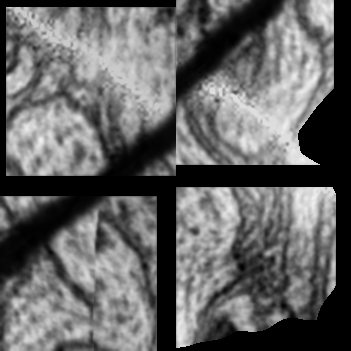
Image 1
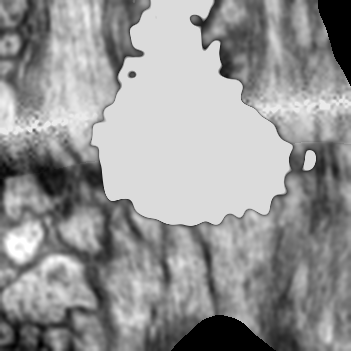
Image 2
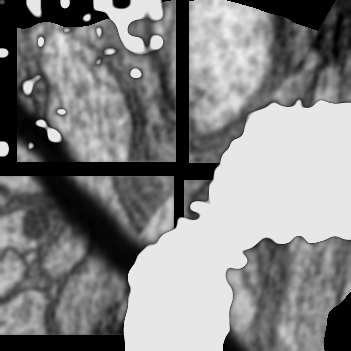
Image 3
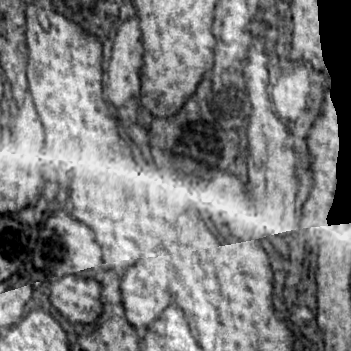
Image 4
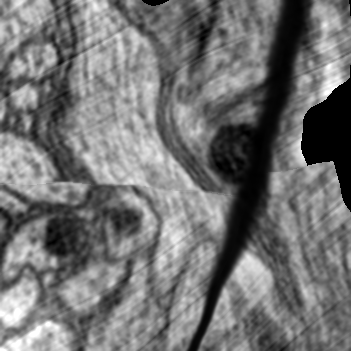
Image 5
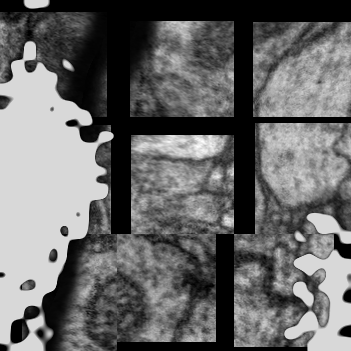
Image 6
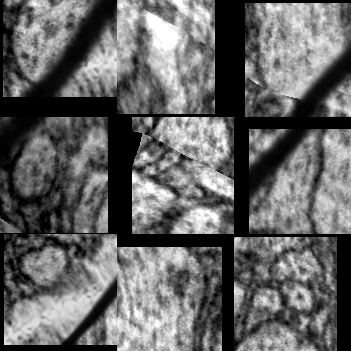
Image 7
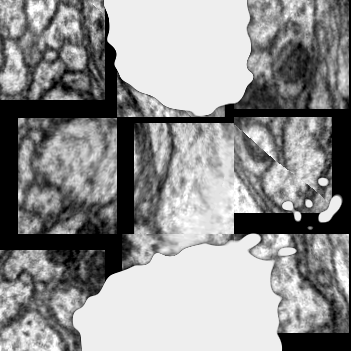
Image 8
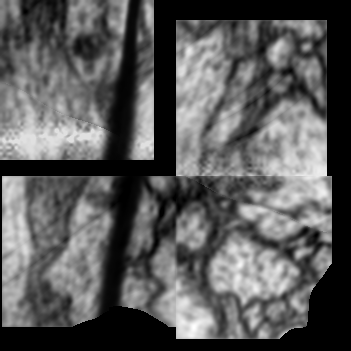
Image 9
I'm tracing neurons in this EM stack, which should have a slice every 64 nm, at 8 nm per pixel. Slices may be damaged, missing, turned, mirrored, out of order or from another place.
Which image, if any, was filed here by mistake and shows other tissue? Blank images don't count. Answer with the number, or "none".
6

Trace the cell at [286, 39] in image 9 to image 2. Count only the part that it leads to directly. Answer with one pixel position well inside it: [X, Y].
[9, 44]

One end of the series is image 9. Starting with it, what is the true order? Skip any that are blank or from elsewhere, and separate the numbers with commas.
9, 8, 4, 1, 2, 7, 5, 3

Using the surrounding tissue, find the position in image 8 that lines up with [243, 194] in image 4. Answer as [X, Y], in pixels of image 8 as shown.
[279, 146]

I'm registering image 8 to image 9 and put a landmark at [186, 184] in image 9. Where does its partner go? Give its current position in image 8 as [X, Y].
[79, 274]

